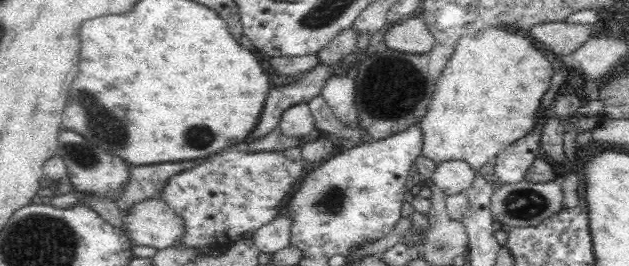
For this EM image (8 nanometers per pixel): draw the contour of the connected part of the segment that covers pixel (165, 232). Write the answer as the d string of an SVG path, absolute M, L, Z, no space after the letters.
M163 197L133 205L130 214L122 215L122 219L124 231L137 246L155 247L158 250L173 247L185 235L185 222L169 209Z

